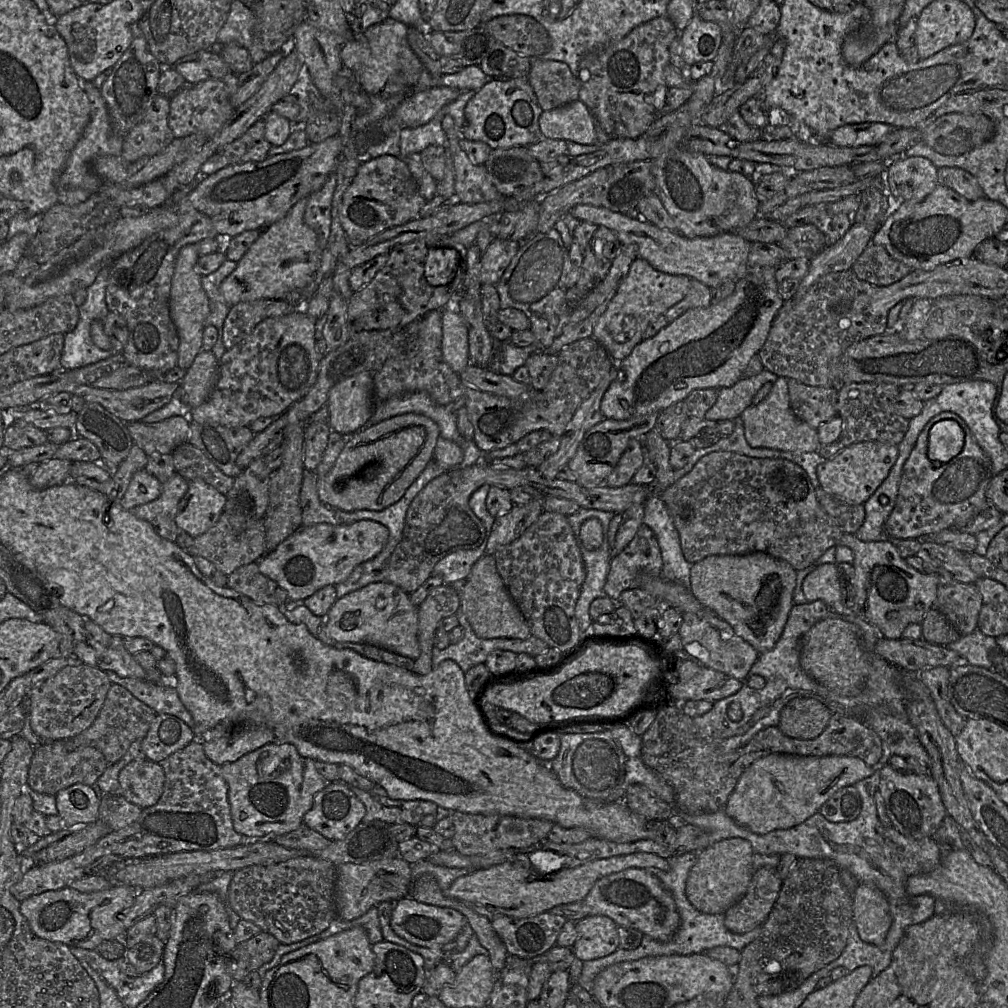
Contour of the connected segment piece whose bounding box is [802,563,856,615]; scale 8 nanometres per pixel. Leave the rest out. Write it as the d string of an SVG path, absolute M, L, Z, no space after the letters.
M825 563L817 566L805 577L802 588L808 602L822 600L840 615L856 614L856 611L844 608L841 603L841 590L836 563Z

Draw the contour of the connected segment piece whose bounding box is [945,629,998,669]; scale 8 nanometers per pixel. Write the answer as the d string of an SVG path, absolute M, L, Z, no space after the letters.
M978 629L945 647L957 652L966 664L988 669L993 669L991 654L998 650L995 638Z

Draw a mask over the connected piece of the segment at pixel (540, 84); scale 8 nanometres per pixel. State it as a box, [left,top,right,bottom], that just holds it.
[528,58,582,111]

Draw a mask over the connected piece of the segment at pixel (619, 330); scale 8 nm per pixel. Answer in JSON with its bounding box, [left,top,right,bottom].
[593,257,690,363]

